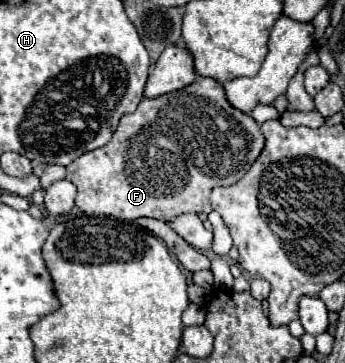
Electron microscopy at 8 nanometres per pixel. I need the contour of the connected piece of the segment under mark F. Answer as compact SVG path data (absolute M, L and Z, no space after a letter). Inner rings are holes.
M199 76L183 90L175 90L159 98L143 98L133 114L125 114L121 118L107 146L91 150L67 166L67 180L77 186L75 206L87 216L122 221L157 218L169 222L181 214L209 214L211 190L217 186L231 186L241 180L259 158L263 146L261 132L253 128L253 120L249 120L247 114L235 110L227 102L223 86L213 78Z

